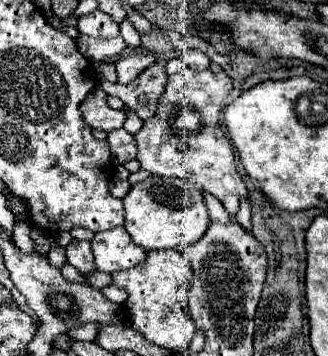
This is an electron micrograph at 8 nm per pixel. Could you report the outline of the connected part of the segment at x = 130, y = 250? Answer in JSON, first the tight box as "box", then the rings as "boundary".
{"box":[92,227,146,273],"boundary":[[[124,227],[96,233],[92,239],[92,253],[96,269],[104,273],[130,269],[146,259],[146,251],[132,243]]]}

